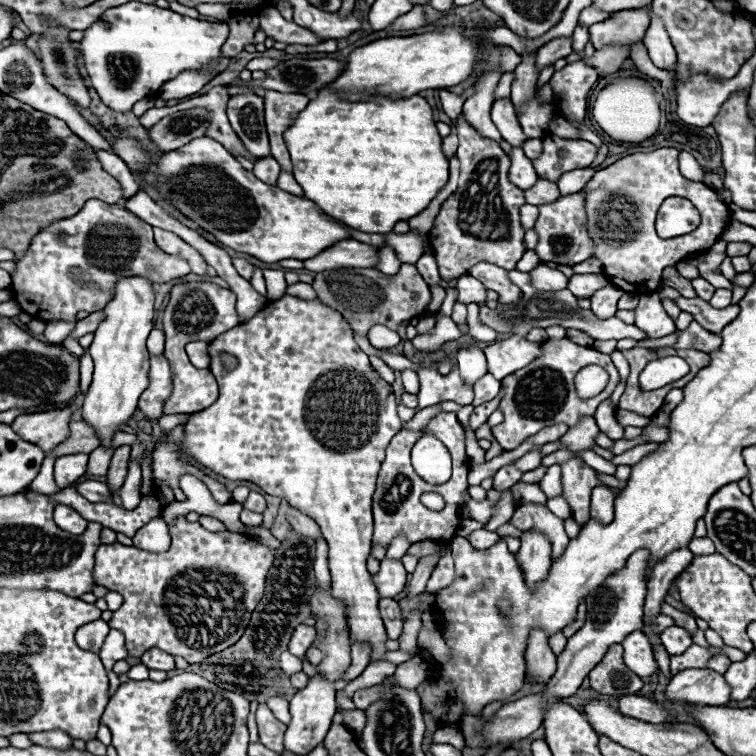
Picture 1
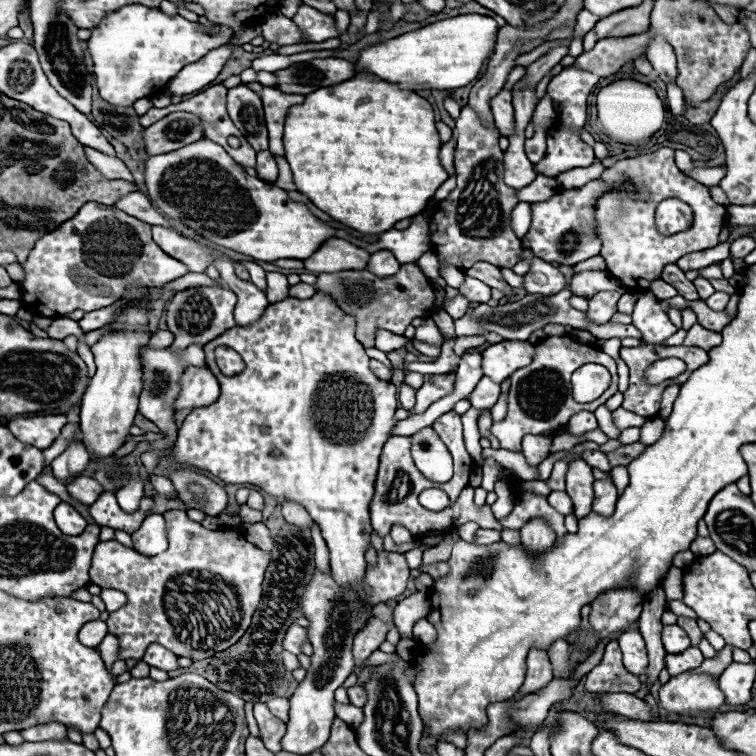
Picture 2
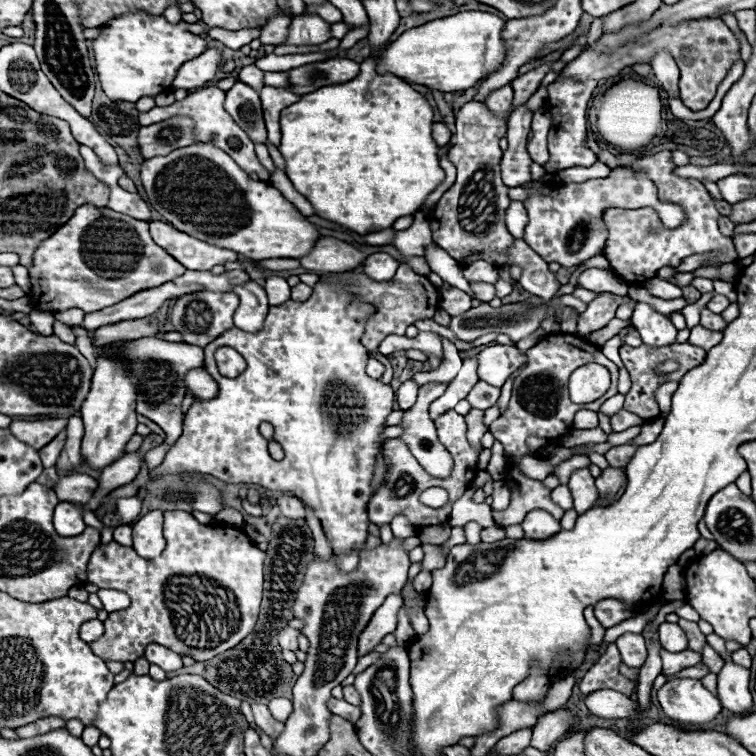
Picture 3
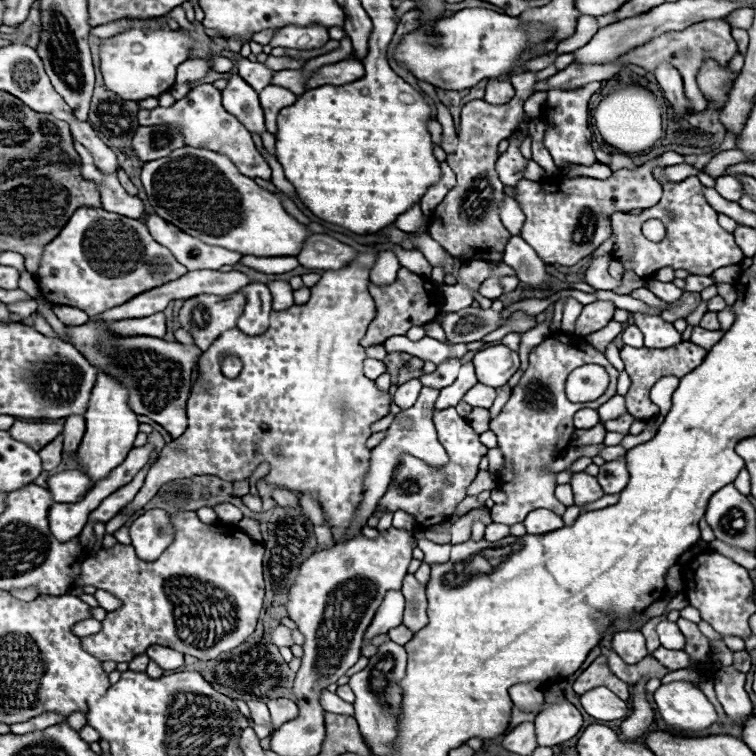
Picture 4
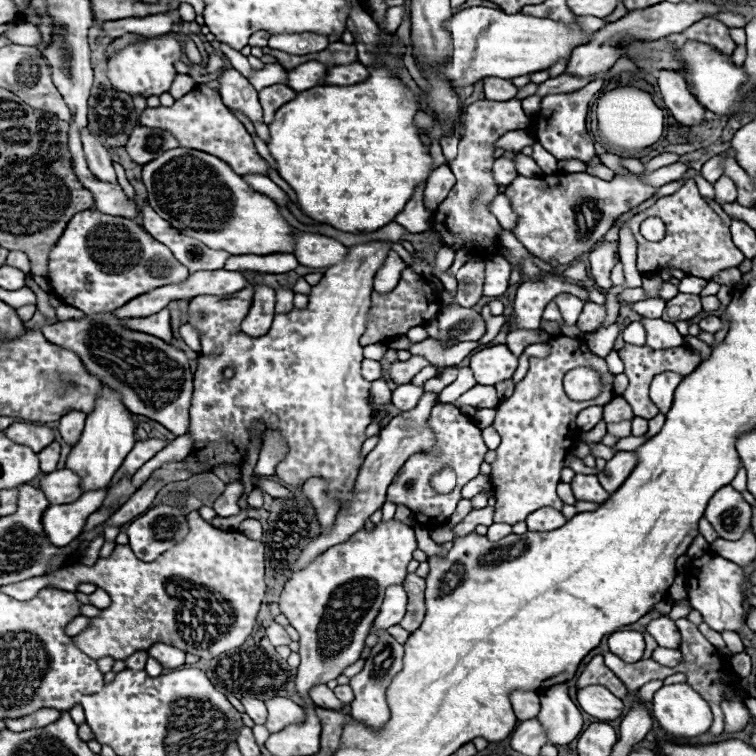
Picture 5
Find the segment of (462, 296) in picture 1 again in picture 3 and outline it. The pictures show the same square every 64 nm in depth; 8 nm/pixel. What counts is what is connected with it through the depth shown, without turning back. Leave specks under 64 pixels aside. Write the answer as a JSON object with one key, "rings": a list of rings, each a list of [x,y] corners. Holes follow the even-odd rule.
{"rings":[[[470,282],[470,286],[472,286],[474,296],[476,296],[480,302],[490,302],[490,300],[496,296],[494,284],[488,284],[488,282]]]}

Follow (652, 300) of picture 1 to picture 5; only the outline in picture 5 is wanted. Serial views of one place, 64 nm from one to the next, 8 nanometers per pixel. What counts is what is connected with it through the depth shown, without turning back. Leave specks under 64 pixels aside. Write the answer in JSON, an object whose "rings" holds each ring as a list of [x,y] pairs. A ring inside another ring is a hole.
{"rings":[[[644,318],[642,324],[648,332],[646,346],[650,346],[652,350],[668,350],[684,344],[684,338],[678,334],[676,326],[670,322],[664,322],[660,318]]]}

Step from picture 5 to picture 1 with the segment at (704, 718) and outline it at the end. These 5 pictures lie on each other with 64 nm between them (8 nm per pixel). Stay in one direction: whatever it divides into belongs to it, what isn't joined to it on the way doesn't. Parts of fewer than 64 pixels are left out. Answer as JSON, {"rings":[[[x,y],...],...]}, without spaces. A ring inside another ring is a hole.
{"rings":[[[690,668],[672,676],[664,694],[670,702],[696,706],[722,706],[730,702],[730,688],[724,676],[706,668]]]}

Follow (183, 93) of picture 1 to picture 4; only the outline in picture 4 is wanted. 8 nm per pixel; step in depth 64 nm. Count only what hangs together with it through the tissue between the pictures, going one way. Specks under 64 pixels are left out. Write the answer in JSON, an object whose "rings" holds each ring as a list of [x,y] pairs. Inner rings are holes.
{"rings":[[[190,58],[178,66],[178,78],[176,82],[190,82],[194,84],[196,80],[204,78],[210,72],[210,58]]]}

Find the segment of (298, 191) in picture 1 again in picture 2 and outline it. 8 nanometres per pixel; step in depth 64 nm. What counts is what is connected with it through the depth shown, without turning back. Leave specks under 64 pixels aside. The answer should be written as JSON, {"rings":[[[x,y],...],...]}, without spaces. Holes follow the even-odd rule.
{"rings":[[[274,156],[274,160],[276,160],[278,170],[280,170],[280,176],[278,176],[278,180],[276,180],[276,186],[280,186],[280,188],[284,188],[284,190],[296,190],[294,182],[292,182],[292,172],[290,172],[288,162],[286,162],[284,158],[280,158],[280,156]]]}

